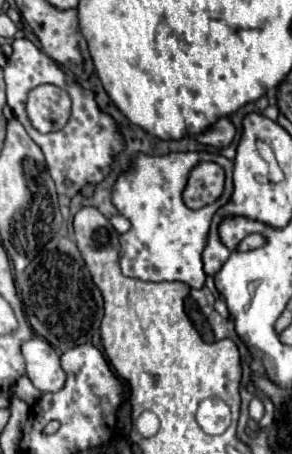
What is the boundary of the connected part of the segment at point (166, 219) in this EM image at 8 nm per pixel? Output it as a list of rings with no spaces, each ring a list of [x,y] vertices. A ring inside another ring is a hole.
[[[173,152],[165,156],[147,156],[137,154],[133,166],[127,172],[121,172],[113,186],[113,204],[131,222],[131,230],[119,236],[121,242],[121,270],[129,278],[139,280],[179,280],[191,288],[205,286],[205,272],[201,254],[207,246],[207,234],[213,214],[231,198],[233,182],[227,182],[227,190],[219,202],[209,204],[201,210],[191,210],[183,202],[183,190],[189,180],[191,168],[197,162],[211,160],[225,168],[227,180],[231,180],[233,162],[221,154],[209,152]]]

